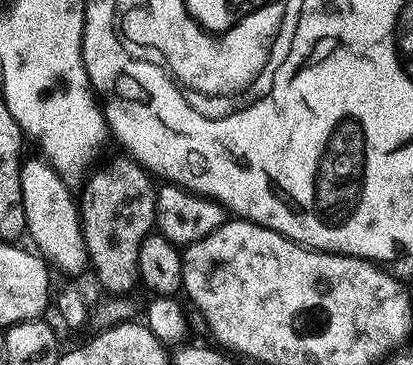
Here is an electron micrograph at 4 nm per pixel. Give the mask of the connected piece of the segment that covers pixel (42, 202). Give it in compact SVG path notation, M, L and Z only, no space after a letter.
M25 161L22 165L22 203L26 217L25 233L30 234L33 249L55 271L63 270L66 274L78 274L87 269L86 241L82 235L80 206L72 195L71 187L63 182L62 177L50 167L49 162Z

